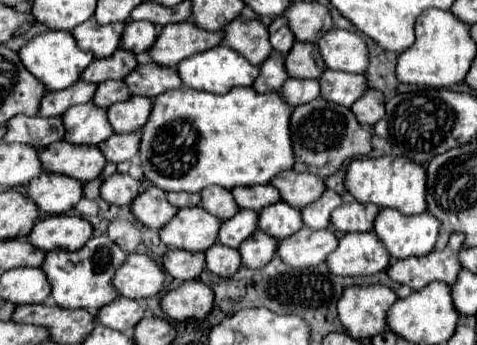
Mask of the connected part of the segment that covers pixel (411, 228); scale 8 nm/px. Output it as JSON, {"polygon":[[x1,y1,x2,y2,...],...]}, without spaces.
{"polygon":[[384,208,374,220,374,232,390,250,392,260,430,254,434,250,438,230,438,218,428,212,406,216,400,210]]}

